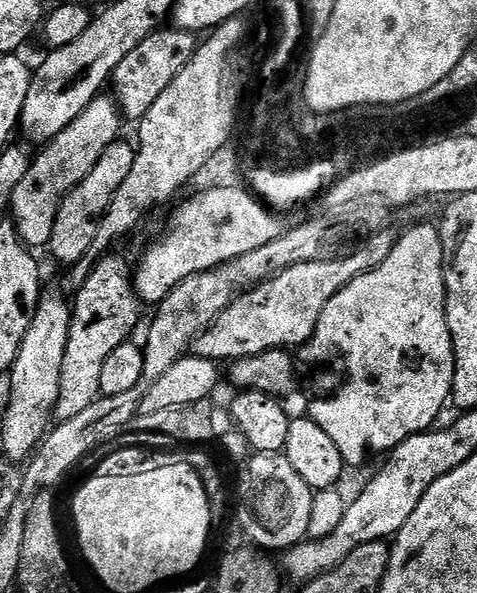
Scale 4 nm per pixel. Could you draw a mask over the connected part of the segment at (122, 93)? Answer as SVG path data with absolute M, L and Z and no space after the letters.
M177 27L166 28L159 28L158 32L150 34L148 39L128 51L128 55L124 55L116 67L112 78L112 93L127 122L137 123L144 115L148 115L148 111L152 111L152 103L164 95L168 83L172 83L172 79L180 75L180 71L192 59L196 48L195 34Z

